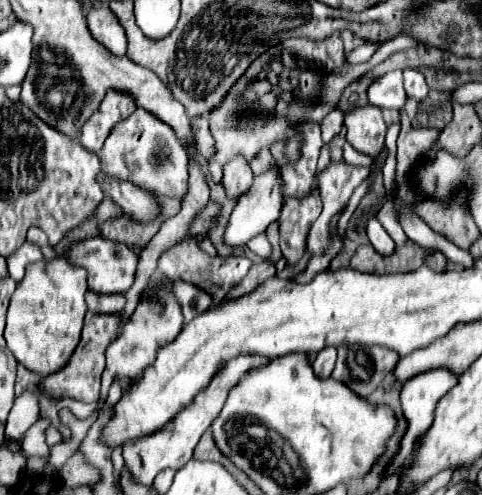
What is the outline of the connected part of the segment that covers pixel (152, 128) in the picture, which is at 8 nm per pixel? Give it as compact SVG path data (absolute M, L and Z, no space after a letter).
M137 108L127 120L119 122L103 150L99 152L101 170L111 178L129 180L155 196L183 200L187 196L187 152L175 138L173 130L143 108Z

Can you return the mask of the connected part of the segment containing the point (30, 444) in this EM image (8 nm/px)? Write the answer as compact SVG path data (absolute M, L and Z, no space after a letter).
M39 418L25 434L23 440L23 452L25 456L41 456L41 458L49 458L49 446L45 442L45 430L51 424L49 418Z

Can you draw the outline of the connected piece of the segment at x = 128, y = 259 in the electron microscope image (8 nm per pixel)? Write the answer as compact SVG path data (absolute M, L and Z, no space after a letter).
M91 236L87 240L71 244L71 248L67 248L65 252L65 258L71 260L71 264L87 270L87 288L91 292L103 292L103 294L125 294L135 280L139 262L139 256L131 252L129 246L105 240L101 236Z

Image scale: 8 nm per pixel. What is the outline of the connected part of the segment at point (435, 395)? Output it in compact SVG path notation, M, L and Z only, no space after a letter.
M441 368L441 372L423 372L423 376L413 376L407 384L403 384L403 390L401 390L401 406L403 406L403 414L405 414L409 426L407 426L407 432L405 432L405 436L403 436L403 440L401 440L399 454L397 454L395 462L391 464L387 476L393 474L393 472L397 470L397 466L411 454L415 438L417 438L419 434L423 434L425 430L429 430L429 426L433 424L433 418L435 418L433 414L435 414L435 404L437 404L437 400L439 400L441 396L445 396L457 382L459 382L459 376L455 376L455 372L447 372L445 368Z

